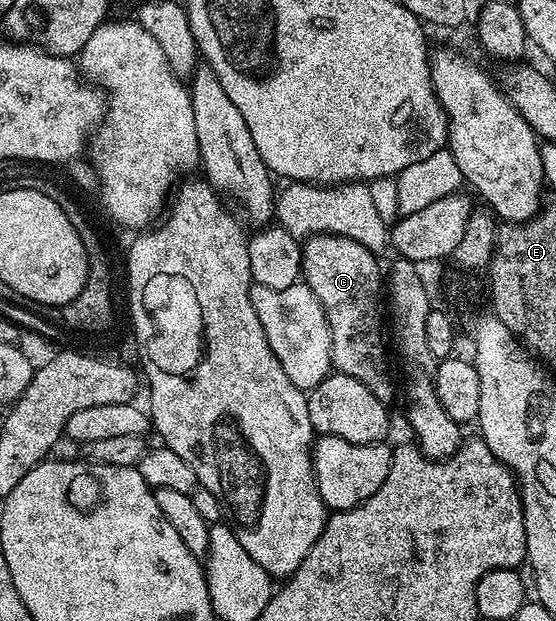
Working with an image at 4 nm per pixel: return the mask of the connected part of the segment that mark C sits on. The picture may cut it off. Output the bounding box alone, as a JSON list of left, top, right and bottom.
[301,234,393,406]

